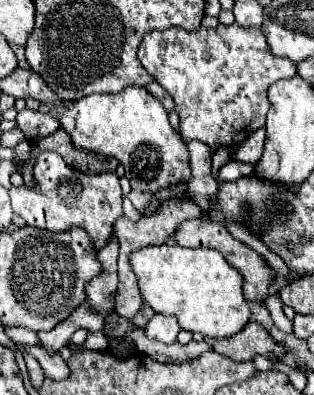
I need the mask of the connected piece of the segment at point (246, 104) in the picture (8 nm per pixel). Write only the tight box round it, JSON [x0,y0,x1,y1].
[138,25,296,151]

